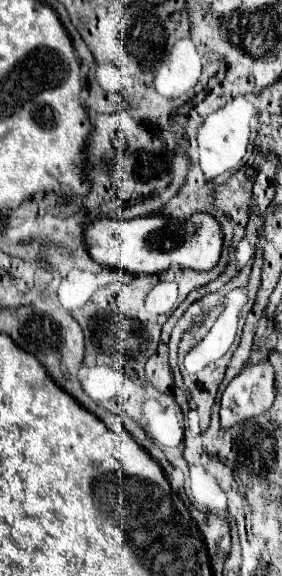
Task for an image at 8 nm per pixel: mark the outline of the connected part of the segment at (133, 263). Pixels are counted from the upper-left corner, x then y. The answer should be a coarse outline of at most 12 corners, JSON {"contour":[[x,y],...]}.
{"contour":[[208,212],[96,220],[90,256],[138,276],[212,270],[224,232]]}

